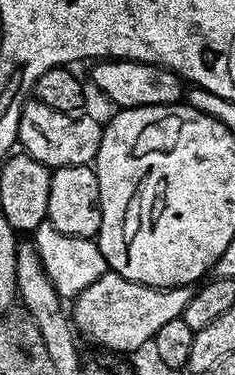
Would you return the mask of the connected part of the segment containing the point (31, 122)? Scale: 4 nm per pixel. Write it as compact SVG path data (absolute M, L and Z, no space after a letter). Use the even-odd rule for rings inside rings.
M29 98L24 104L18 122L16 138L19 147L30 158L45 164L49 170L66 166L91 165L98 154L98 146L102 142L104 129L101 121L98 122L94 117L84 115L55 112L50 110L50 106L46 106L41 100Z

